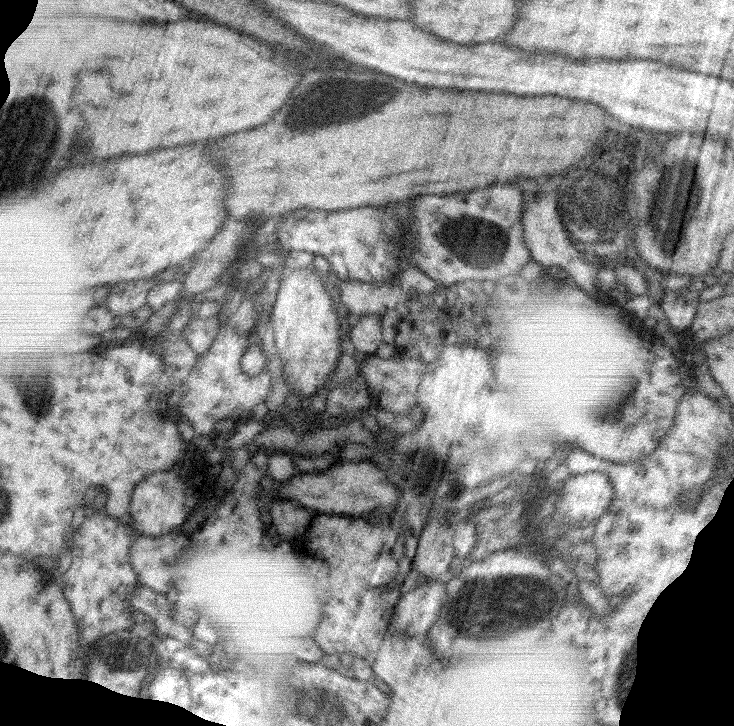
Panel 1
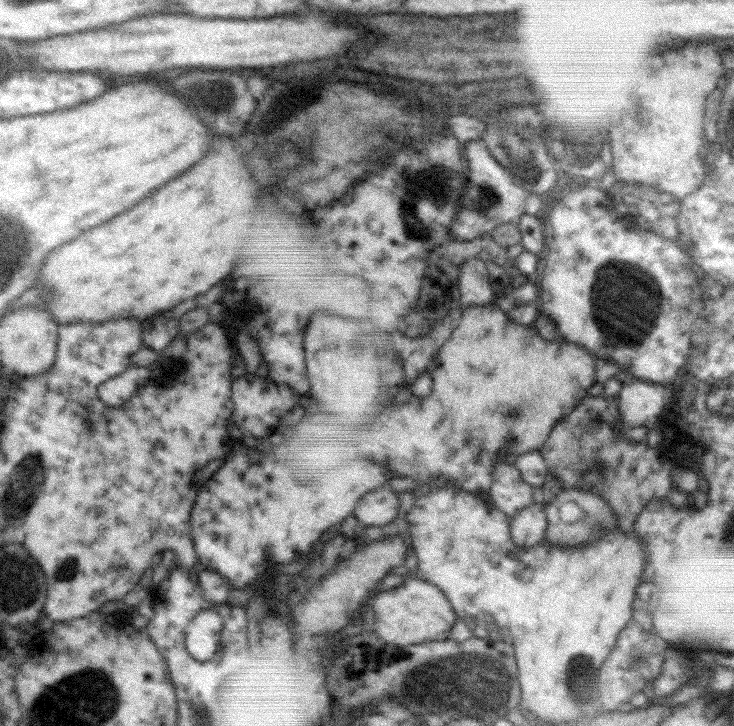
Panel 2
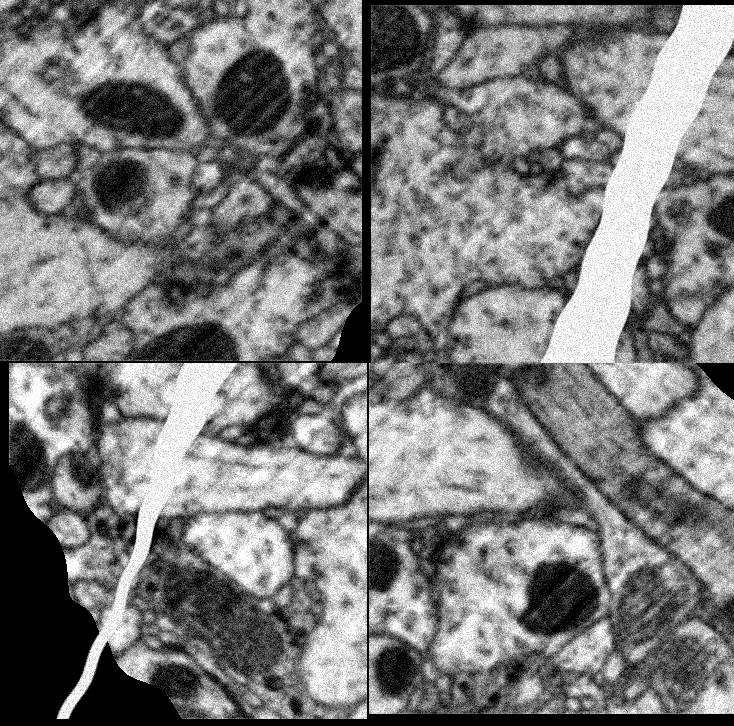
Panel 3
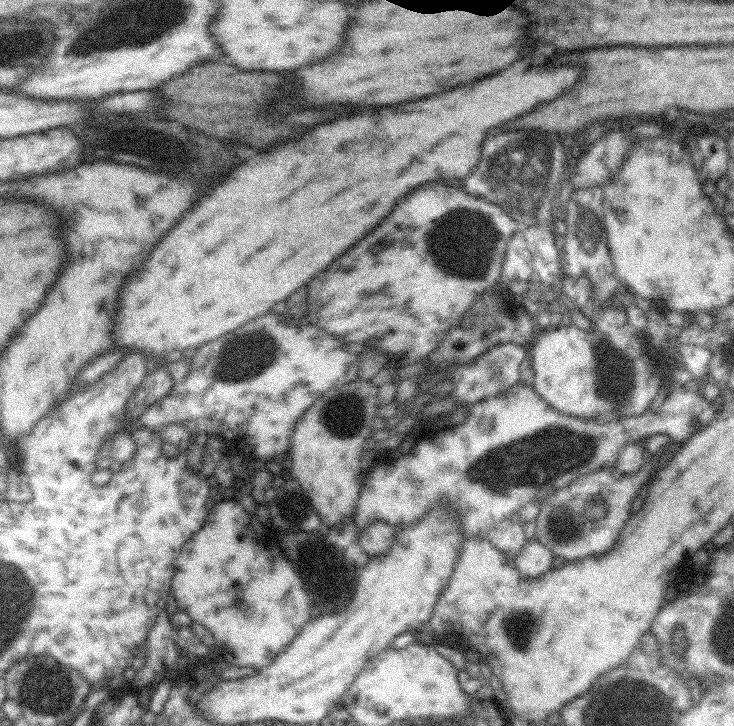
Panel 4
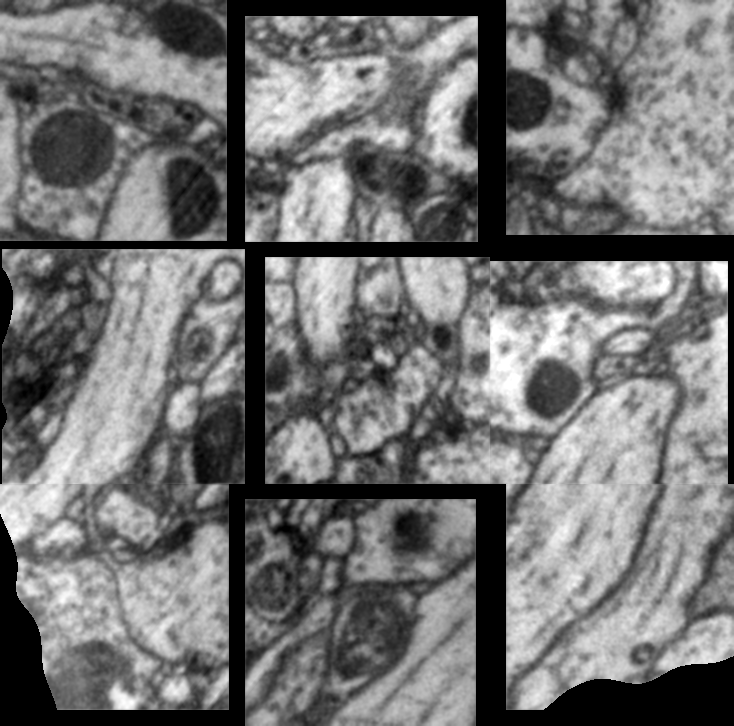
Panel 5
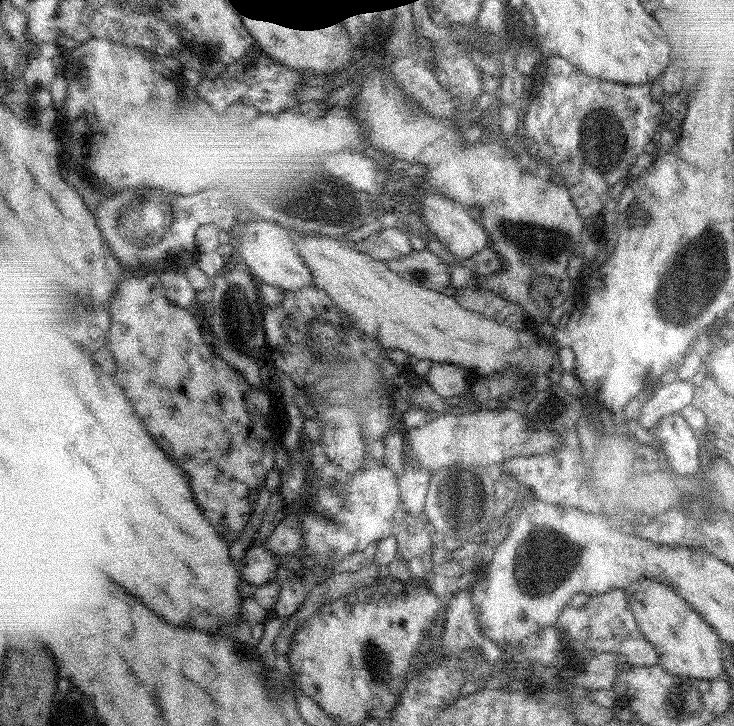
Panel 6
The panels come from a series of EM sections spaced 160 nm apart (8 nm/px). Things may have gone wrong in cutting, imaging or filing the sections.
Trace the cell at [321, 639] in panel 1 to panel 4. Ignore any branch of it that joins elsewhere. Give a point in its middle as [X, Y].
[543, 637]

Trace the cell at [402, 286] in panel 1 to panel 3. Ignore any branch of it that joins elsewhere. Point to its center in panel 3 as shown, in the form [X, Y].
[727, 229]

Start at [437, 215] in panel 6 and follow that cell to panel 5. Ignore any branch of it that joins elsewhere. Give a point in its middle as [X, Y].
[223, 280]

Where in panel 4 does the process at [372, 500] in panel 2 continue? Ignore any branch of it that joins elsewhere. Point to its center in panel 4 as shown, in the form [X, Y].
[373, 542]

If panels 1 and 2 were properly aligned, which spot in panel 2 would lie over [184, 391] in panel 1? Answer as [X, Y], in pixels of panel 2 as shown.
[231, 410]

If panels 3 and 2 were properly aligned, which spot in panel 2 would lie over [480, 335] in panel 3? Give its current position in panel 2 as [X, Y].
[214, 527]

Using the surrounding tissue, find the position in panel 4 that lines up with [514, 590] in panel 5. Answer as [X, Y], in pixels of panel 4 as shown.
[428, 146]

